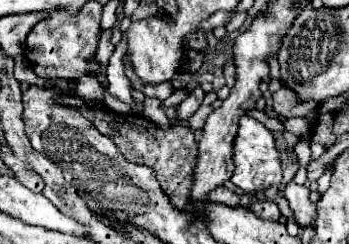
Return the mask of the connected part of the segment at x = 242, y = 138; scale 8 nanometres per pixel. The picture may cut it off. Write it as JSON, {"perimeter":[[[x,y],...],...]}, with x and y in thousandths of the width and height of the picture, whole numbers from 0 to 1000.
{"perimeter":[[[696,471],[685,492],[668,631],[673,701],[659,738],[676,766],[688,766],[688,775],[699,775],[711,791],[739,791],[739,783],[762,783],[768,766],[808,742],[808,684],[802,684],[797,619],[785,602],[779,537],[711,471]]]}

